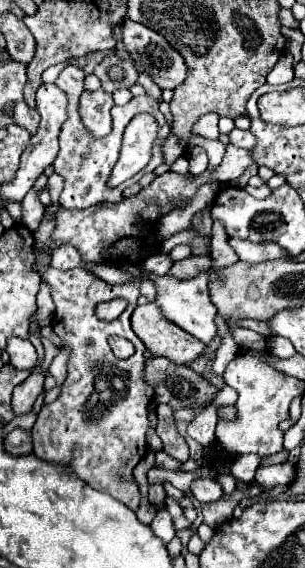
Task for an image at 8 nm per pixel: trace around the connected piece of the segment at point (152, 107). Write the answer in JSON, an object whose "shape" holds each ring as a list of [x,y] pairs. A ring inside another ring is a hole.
{"shape":[[[70,64],[59,74],[59,78],[55,80],[55,84],[57,84],[61,90],[67,92],[69,104],[67,108],[67,122],[63,124],[61,134],[59,134],[61,150],[59,150],[59,156],[57,156],[55,162],[53,162],[55,172],[65,178],[65,188],[63,188],[61,198],[59,198],[59,204],[65,206],[65,208],[89,208],[89,206],[99,204],[99,202],[109,202],[109,200],[111,200],[111,202],[119,202],[119,200],[123,200],[123,190],[125,190],[125,188],[129,188],[131,184],[139,182],[139,178],[141,178],[143,174],[153,172],[159,164],[165,162],[165,158],[163,158],[163,142],[165,142],[165,138],[171,134],[171,128],[169,128],[163,112],[159,110],[159,100],[155,100],[155,98],[149,96],[149,94],[141,94],[141,96],[133,96],[131,102],[125,104],[125,106],[113,106],[113,108],[111,108],[111,116],[113,116],[113,132],[111,132],[111,136],[107,136],[105,140],[89,138],[89,132],[85,126],[81,124],[81,117],[78,111],[79,99],[81,93],[84,91],[85,76],[83,70],[79,70],[77,66]],[[139,112],[149,112],[149,114],[153,114],[153,116],[157,118],[157,122],[159,122],[159,138],[157,138],[157,142],[155,142],[155,154],[153,154],[151,162],[147,164],[147,168],[143,168],[137,176],[133,176],[133,178],[125,180],[123,184],[111,188],[111,186],[107,186],[107,180],[109,180],[109,176],[111,176],[111,170],[113,170],[117,158],[119,158],[119,150],[121,150],[121,142],[123,142],[123,130],[125,130],[125,126],[129,124],[129,120],[131,120],[135,114],[139,114]]]}

